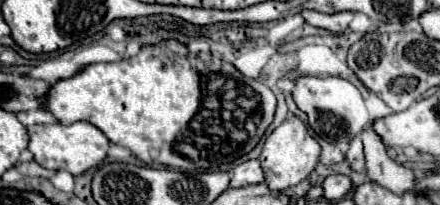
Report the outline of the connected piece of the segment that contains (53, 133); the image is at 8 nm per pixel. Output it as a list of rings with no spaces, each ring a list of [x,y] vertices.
[[[75,121],[71,125],[31,125],[29,127],[29,151],[35,155],[35,161],[45,169],[65,169],[73,175],[81,175],[91,167],[97,167],[109,151],[109,139],[101,129],[87,121]]]

